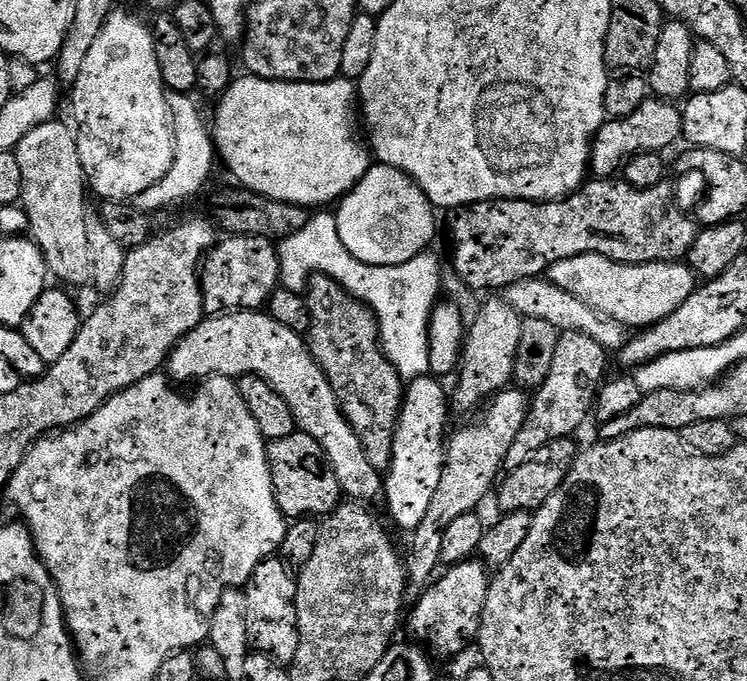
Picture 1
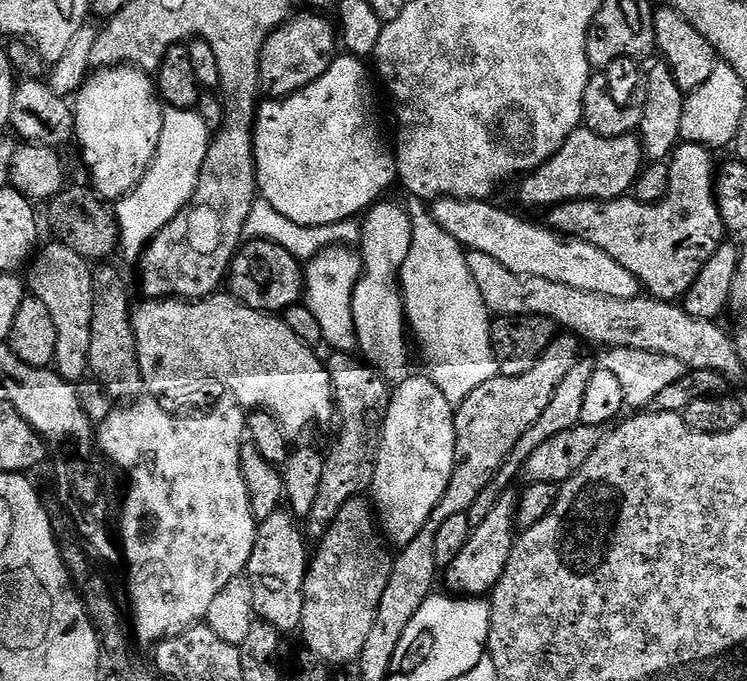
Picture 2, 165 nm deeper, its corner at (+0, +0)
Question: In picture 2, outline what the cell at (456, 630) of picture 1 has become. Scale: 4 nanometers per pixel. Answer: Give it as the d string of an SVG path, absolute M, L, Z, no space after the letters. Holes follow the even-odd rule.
M505 494L498 498L482 526L473 528L466 546L446 569L449 593L460 598L484 598L495 588L506 570L506 562L510 562L512 547L516 544L518 535L516 507L519 501L519 495L516 494Z

